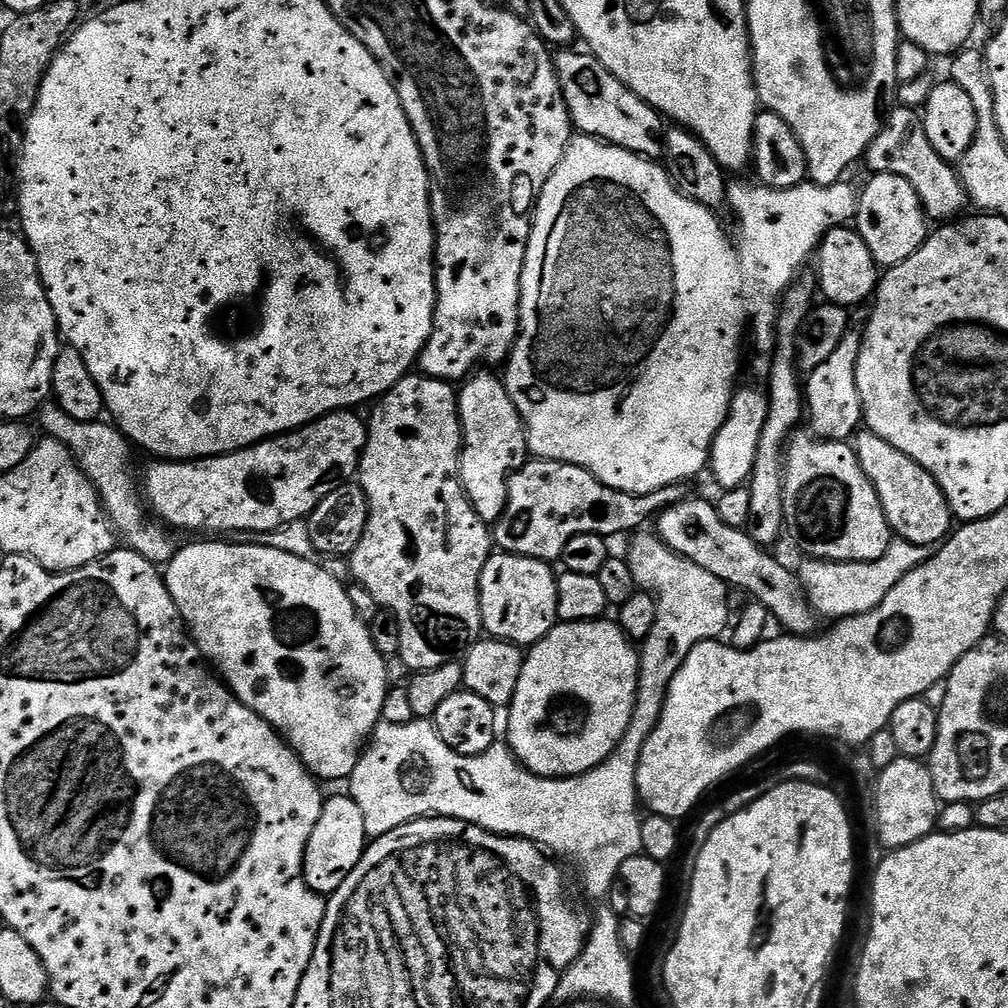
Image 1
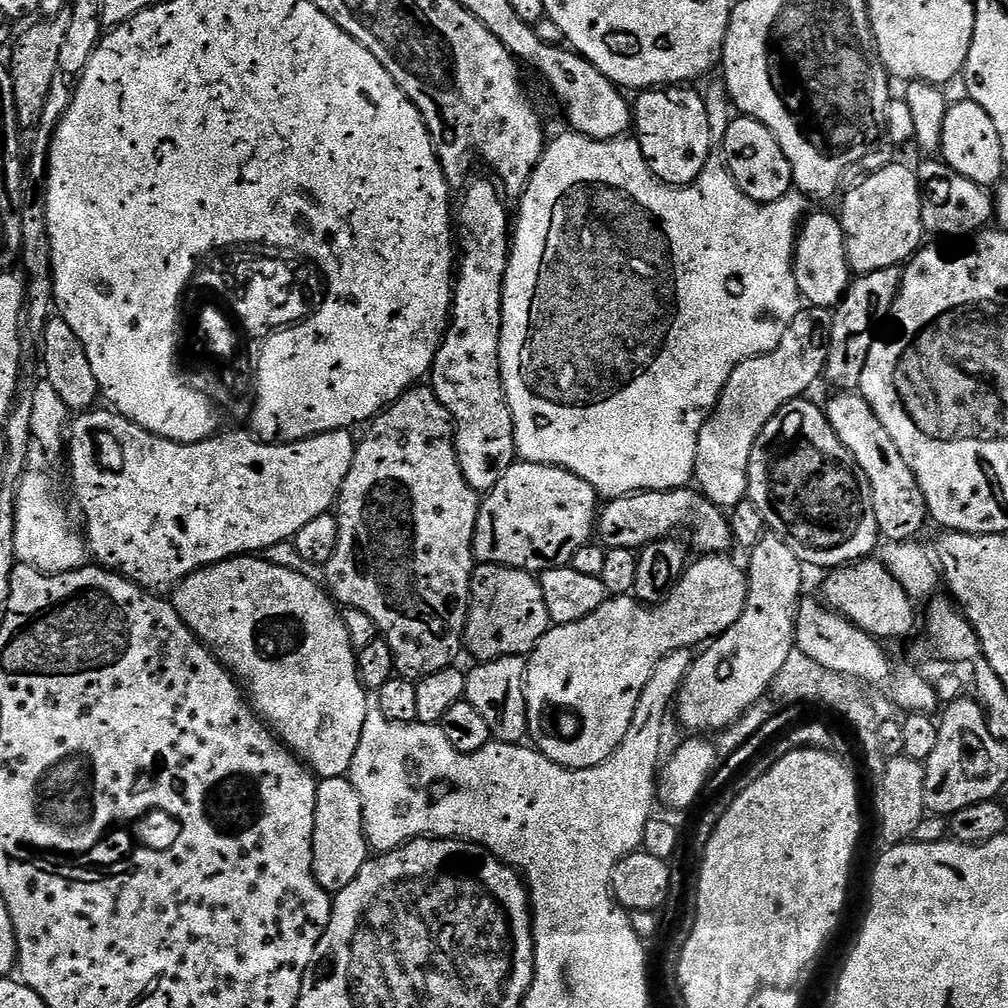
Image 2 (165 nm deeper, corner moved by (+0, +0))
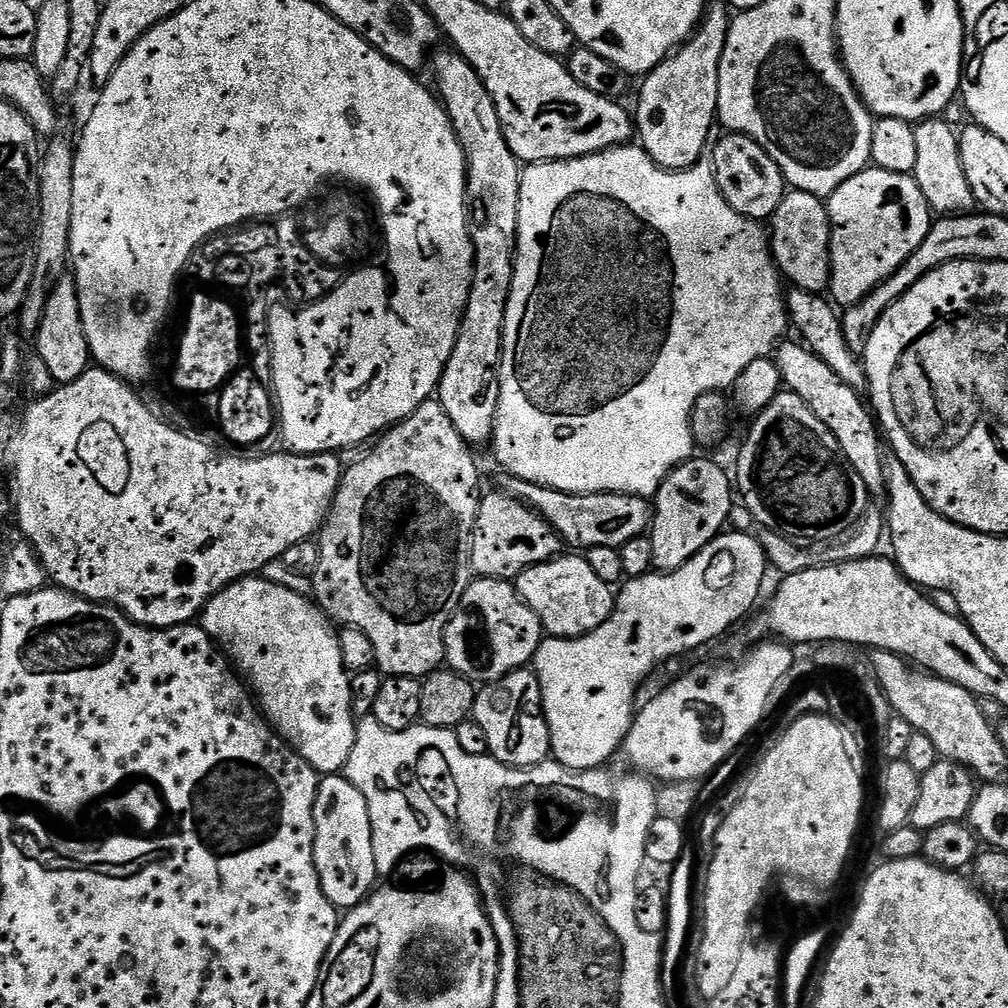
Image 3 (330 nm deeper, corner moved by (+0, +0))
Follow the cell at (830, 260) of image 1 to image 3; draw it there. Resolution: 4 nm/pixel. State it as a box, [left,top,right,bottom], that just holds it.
[770,191,832,293]

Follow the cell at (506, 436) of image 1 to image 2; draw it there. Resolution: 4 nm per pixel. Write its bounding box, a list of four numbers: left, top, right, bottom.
[430,179,517,494]

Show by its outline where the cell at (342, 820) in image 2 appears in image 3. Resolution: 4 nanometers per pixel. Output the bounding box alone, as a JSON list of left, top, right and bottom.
[314,774,378,910]

